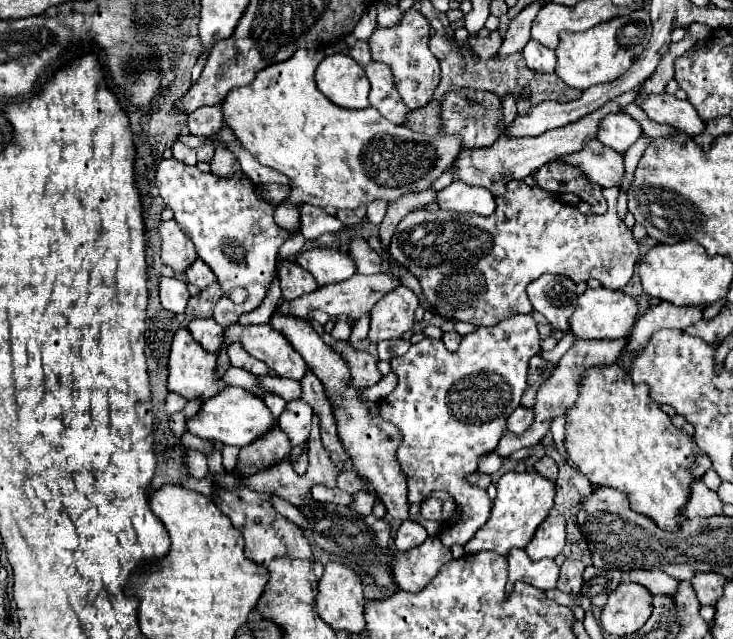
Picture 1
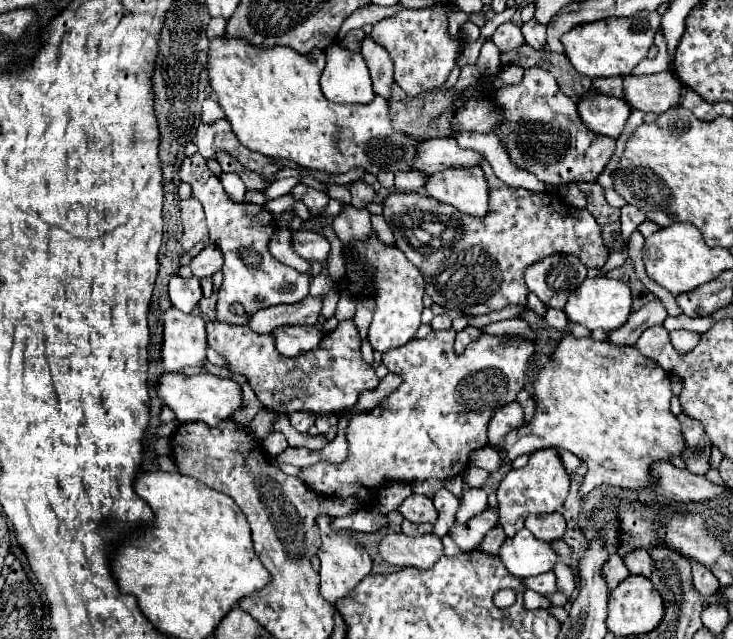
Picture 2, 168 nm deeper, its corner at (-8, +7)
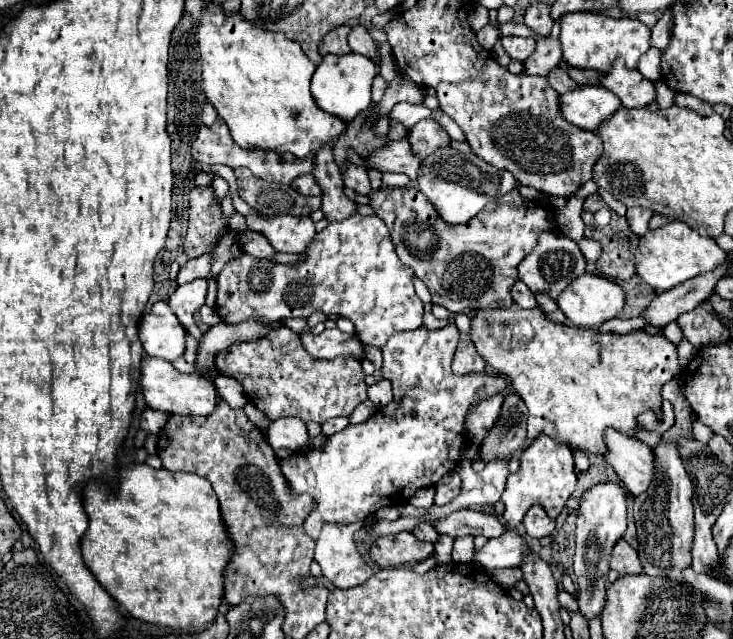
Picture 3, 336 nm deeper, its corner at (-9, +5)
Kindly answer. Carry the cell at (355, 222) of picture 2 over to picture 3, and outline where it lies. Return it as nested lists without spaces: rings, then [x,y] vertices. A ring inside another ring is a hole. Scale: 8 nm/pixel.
[[[329,144],[313,160],[311,174],[323,190],[323,214],[329,222],[341,222],[343,218],[357,214],[357,204],[343,194],[343,178]]]

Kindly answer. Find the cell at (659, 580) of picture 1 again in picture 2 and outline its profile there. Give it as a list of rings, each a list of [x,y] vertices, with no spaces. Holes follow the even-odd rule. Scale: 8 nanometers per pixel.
[[[636,548],[632,552],[628,552],[624,558],[626,568],[630,570],[630,574],[642,574],[642,576],[650,576],[650,568],[652,568],[652,560],[650,554],[642,548]]]

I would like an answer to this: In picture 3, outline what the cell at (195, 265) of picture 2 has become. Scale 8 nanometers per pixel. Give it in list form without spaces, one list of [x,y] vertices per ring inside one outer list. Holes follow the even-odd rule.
[[[207,252],[199,258],[189,260],[185,266],[181,266],[177,274],[177,284],[187,284],[197,278],[209,278],[211,276],[211,262],[213,262],[213,252]]]

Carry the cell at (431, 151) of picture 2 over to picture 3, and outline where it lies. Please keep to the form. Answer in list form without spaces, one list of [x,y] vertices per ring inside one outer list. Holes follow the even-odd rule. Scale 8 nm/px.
[[[407,138],[391,142],[389,146],[373,152],[367,162],[381,172],[405,172],[409,178],[417,178],[417,170],[423,164],[423,160],[415,158]]]

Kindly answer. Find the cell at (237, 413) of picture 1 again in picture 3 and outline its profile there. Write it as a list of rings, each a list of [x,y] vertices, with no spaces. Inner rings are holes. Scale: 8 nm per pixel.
[[[145,356],[141,362],[141,388],[143,396],[153,410],[161,410],[167,414],[181,414],[181,416],[207,416],[213,414],[217,402],[221,400],[213,380],[201,374],[181,374],[173,368],[171,362]]]

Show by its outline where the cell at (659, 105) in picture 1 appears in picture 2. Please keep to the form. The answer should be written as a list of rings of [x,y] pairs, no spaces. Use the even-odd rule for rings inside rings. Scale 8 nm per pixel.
[[[672,72],[648,74],[648,76],[622,76],[624,82],[624,98],[630,108],[638,108],[642,112],[662,114],[670,106],[678,106],[682,84]]]

